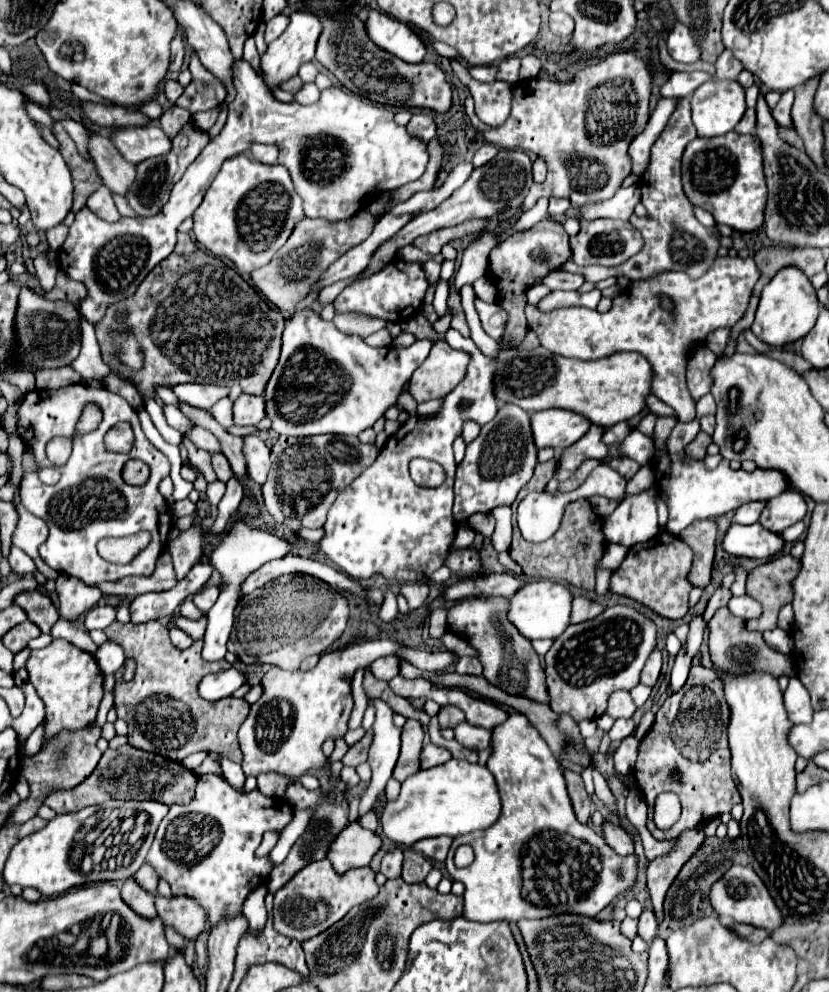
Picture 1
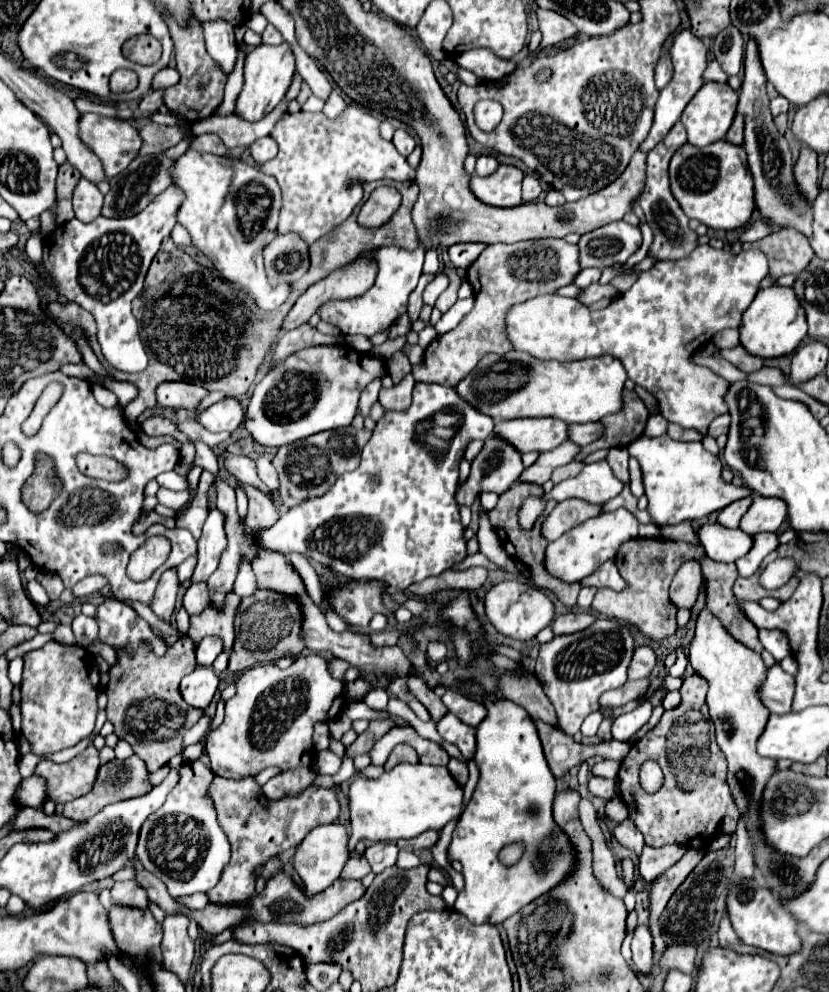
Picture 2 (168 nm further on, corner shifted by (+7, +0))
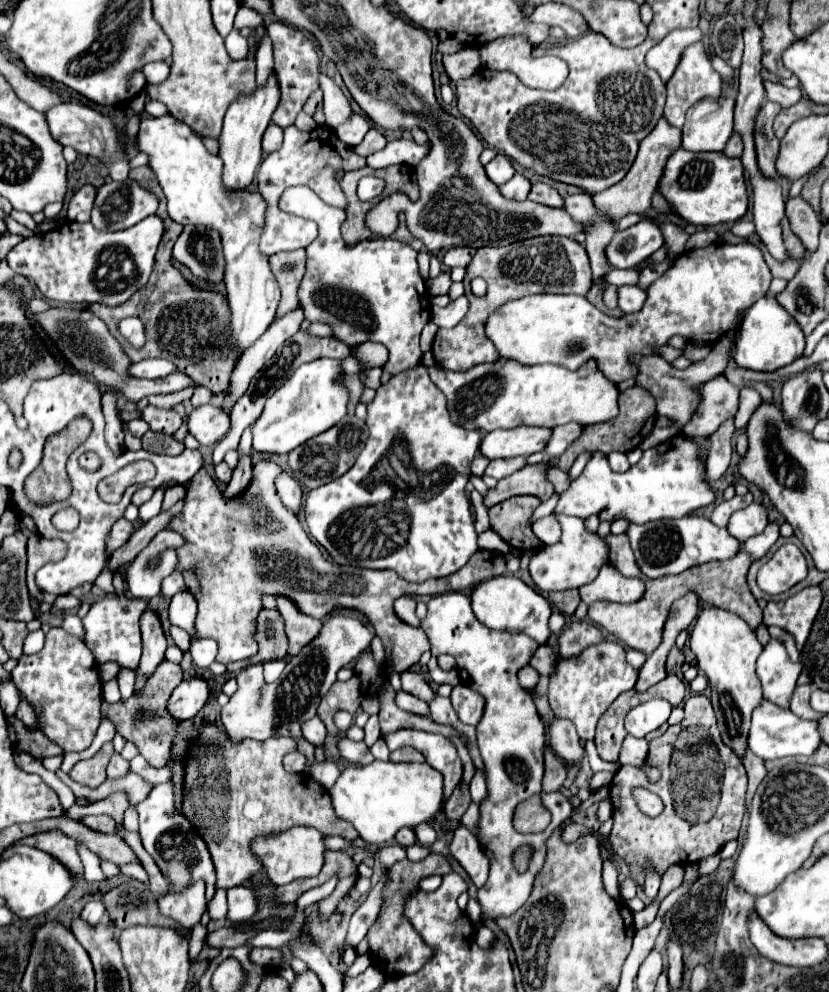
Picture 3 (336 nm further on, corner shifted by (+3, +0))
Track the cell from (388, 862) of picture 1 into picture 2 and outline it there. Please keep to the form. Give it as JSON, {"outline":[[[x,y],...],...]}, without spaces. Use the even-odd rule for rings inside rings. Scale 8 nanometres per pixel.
{"outline":[[[372,844],[366,848],[366,860],[370,862],[372,866],[372,872],[374,874],[380,874],[382,870],[390,868],[396,864],[396,858],[398,858],[398,848],[396,844]]]}

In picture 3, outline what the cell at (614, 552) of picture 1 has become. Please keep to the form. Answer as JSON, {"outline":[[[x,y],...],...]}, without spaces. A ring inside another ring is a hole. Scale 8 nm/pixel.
{"outline":[[[610,564],[602,566],[598,578],[578,588],[582,602],[592,604],[596,600],[608,602],[634,602],[644,594],[644,582],[640,578],[626,578]]]}

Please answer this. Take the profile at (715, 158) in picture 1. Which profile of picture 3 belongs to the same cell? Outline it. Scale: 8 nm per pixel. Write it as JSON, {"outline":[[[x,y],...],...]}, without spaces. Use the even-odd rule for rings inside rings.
{"outline":[[[678,148],[668,158],[658,188],[668,204],[672,204],[674,212],[688,224],[714,226],[724,222],[738,222],[748,212],[744,166],[740,158],[728,158],[722,152],[688,152]]]}

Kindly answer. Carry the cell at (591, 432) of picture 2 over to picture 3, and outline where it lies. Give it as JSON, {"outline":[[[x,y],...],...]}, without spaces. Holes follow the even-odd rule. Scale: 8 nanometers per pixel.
{"outline":[[[564,424],[564,426],[556,426],[554,428],[554,434],[546,446],[546,456],[560,456],[566,452],[568,444],[572,444],[572,440],[578,440],[580,438],[580,432],[584,432],[584,426],[580,424]]]}

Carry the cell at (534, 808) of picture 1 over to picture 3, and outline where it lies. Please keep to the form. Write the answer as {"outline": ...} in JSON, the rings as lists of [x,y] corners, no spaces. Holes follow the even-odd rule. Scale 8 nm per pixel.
{"outline":[[[448,592],[432,597],[428,602],[428,614],[420,624],[430,638],[432,656],[450,654],[456,658],[456,670],[462,684],[480,692],[486,700],[484,716],[476,726],[478,748],[484,760],[484,778],[488,796],[480,802],[480,820],[476,824],[476,840],[490,860],[490,874],[486,884],[478,890],[478,902],[482,908],[480,924],[502,916],[512,916],[530,896],[536,872],[544,866],[544,840],[554,832],[562,820],[572,812],[568,798],[562,792],[544,792],[544,724],[536,712],[532,696],[520,688],[516,672],[528,664],[530,656],[538,648],[538,642],[526,634],[500,632],[480,624],[472,612],[469,596],[460,592]],[[532,794],[540,794],[544,806],[552,814],[550,826],[540,834],[520,834],[512,826],[512,814],[518,802]],[[520,844],[534,846],[534,858],[528,872],[518,874],[512,866],[512,854]]]}

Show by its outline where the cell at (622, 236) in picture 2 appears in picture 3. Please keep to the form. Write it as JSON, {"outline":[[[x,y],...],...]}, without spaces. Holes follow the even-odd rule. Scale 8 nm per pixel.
{"outline":[[[640,220],[628,230],[616,230],[604,254],[614,268],[634,268],[646,260],[652,252],[662,246],[662,232],[658,224],[650,220]]]}

